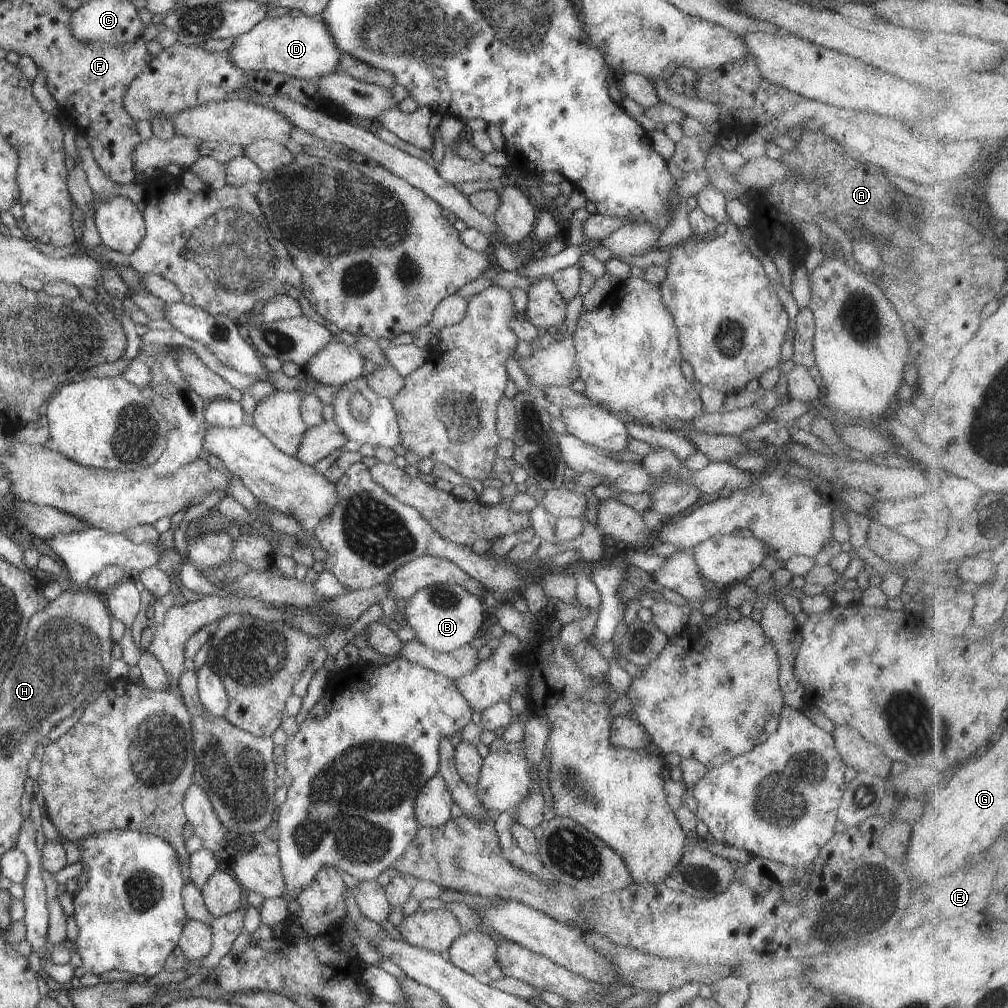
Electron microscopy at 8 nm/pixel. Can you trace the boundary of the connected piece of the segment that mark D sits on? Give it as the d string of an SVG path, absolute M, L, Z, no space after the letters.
M299 14L297 17L283 15L261 19L255 26L233 39L232 45L225 52L228 59L245 72L265 71L281 73L296 79L315 80L327 73L335 73L334 68L341 54L329 36L324 22L318 16Z

